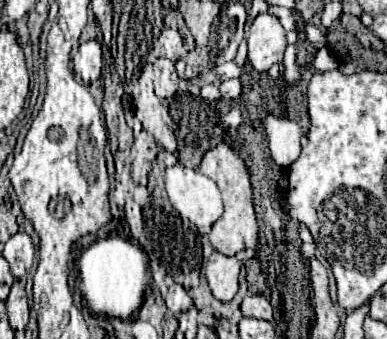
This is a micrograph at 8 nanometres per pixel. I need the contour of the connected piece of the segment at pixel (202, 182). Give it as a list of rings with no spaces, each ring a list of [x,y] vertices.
[[[176,164],[166,168],[164,182],[172,206],[182,218],[188,218],[200,234],[206,234],[222,216],[224,206],[220,192],[208,176]]]

